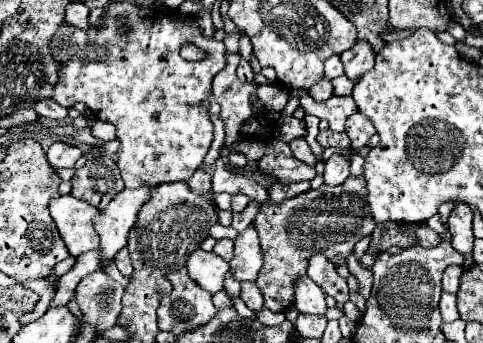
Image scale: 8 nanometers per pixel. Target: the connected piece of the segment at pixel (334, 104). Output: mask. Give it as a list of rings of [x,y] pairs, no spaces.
[[[291,90],[289,94],[291,94],[291,98],[293,96],[299,96],[301,98],[301,108],[307,114],[313,114],[313,116],[317,116],[321,120],[327,120],[333,132],[343,132],[345,120],[353,112],[357,112],[357,106],[355,106],[355,102],[353,102],[351,96],[343,96],[343,98],[333,96],[327,102],[321,102],[319,104],[319,102],[313,102],[313,98],[309,98],[307,92],[301,92],[301,90]]]

